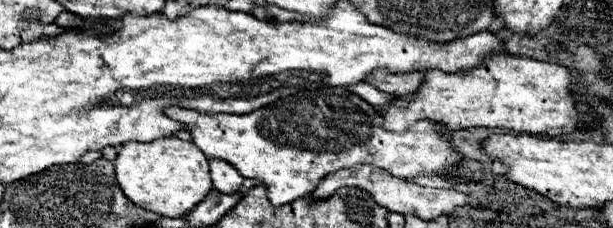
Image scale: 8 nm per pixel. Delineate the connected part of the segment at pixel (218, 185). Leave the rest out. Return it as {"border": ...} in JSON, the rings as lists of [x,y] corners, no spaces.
{"border":[[[211,160],[211,180],[215,190],[223,192],[223,194],[233,194],[241,188],[243,176],[237,172],[237,168],[229,166],[229,162],[225,160]]]}

